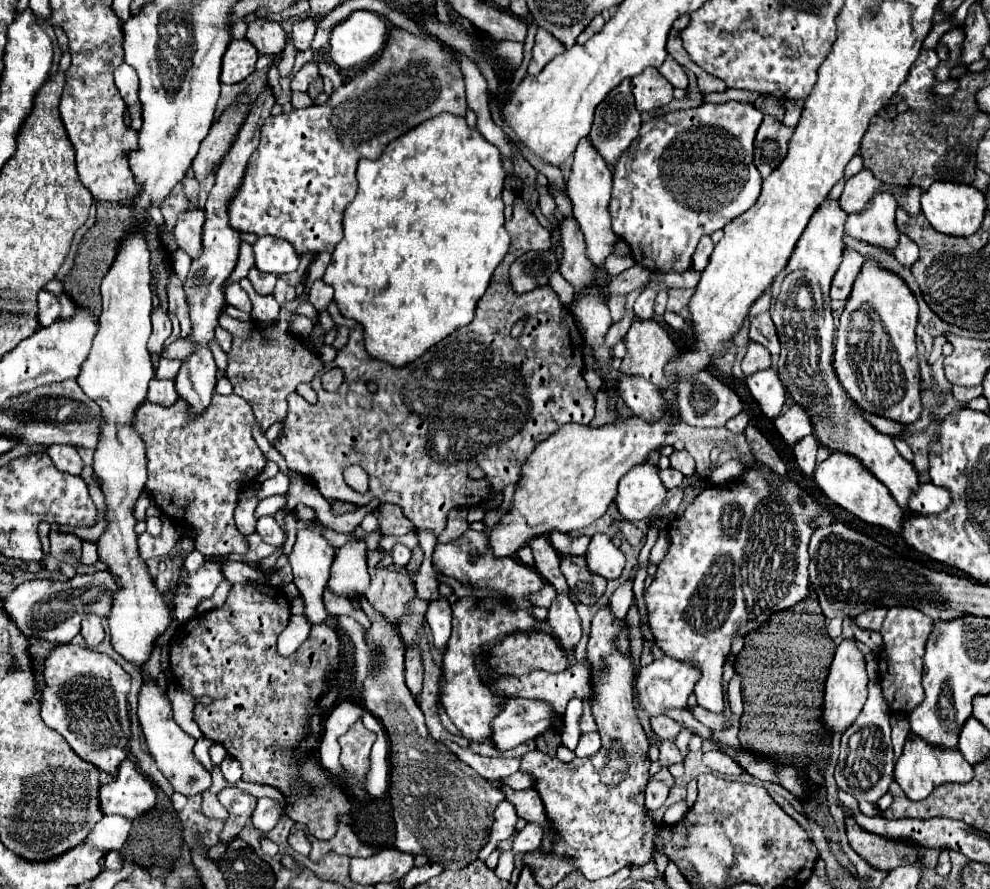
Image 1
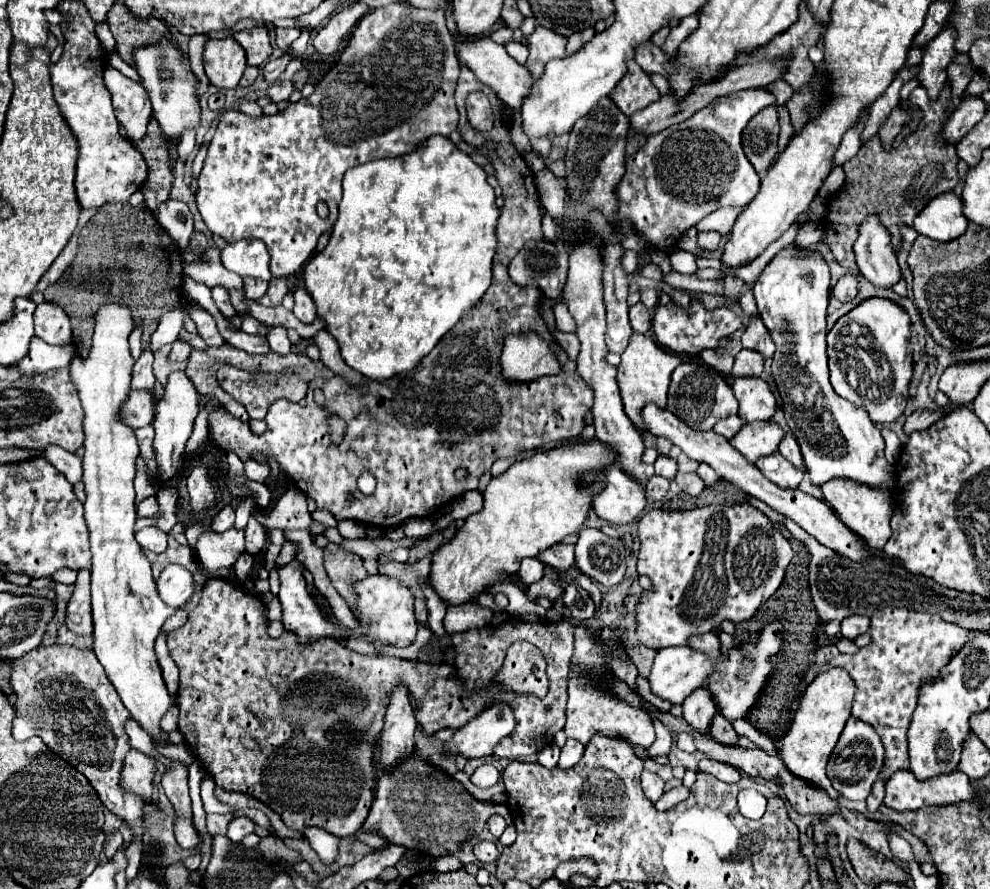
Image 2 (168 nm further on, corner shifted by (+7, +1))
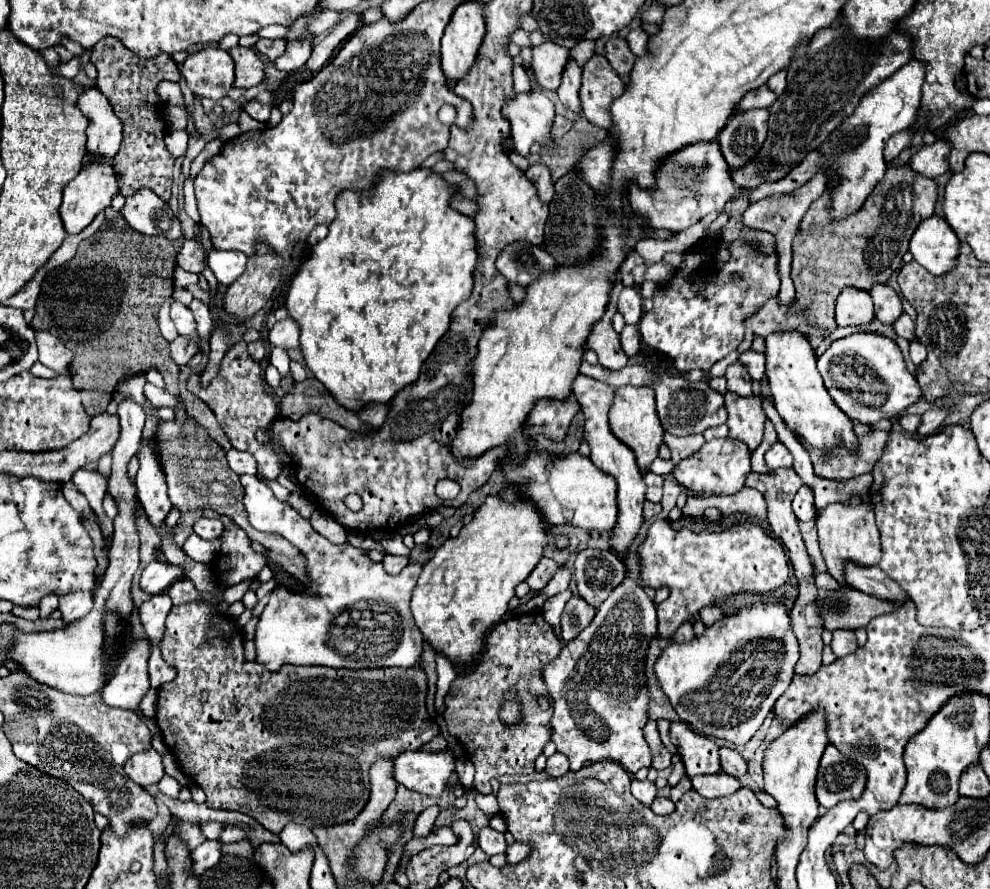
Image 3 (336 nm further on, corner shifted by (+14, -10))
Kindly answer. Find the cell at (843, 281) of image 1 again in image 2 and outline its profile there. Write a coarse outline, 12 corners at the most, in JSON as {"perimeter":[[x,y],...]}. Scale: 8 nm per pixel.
{"perimeter":[[843,275],[831,289],[839,301],[849,301],[857,295],[853,275]]}

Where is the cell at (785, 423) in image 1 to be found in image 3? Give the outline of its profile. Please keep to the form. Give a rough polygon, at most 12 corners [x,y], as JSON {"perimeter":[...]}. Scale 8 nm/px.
{"perimeter":[[732,438],[706,442],[672,470],[692,496],[730,496],[752,468]]}

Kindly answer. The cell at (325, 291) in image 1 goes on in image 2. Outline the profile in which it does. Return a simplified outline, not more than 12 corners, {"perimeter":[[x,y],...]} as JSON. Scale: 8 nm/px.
{"perimeter":[[307,289],[295,291],[293,315],[311,323],[317,315]]}

